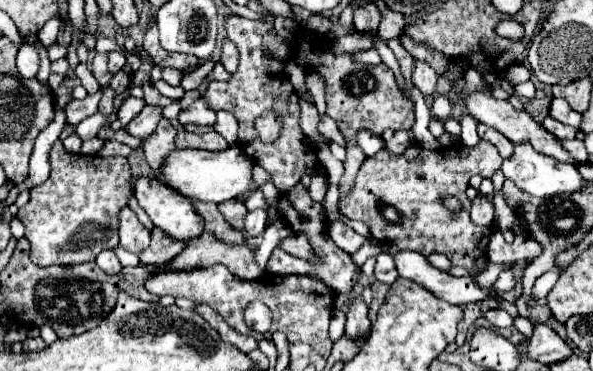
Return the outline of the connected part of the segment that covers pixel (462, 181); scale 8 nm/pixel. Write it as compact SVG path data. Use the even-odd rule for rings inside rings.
M479 140L479 144L471 148L453 144L437 150L427 150L419 144L413 144L399 158L381 150L373 158L365 158L361 170L357 172L355 186L351 194L339 202L339 210L347 218L365 222L371 230L371 236L379 242L389 242L399 250L413 250L423 256L441 252L451 260L453 266L467 268L473 276L489 262L487 244L495 232L495 226L475 226L471 222L471 200L467 198L465 190L473 174L490 178L501 168L502 162L497 148L485 140ZM449 196L455 196L461 202L459 212L451 212L443 206L443 200ZM383 204L393 206L401 214L397 224L383 226Z

